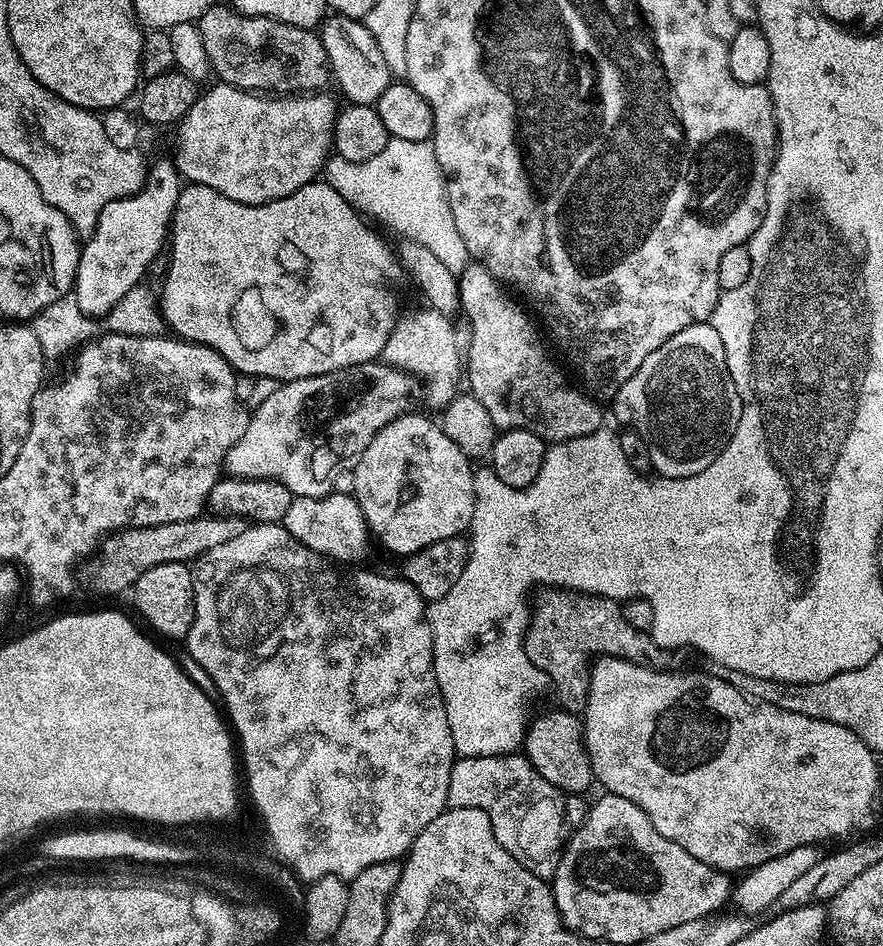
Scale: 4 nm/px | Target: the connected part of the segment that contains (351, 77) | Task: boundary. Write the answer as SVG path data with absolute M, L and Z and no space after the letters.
M332 14L319 25L318 35L328 55L331 79L340 87L345 101L348 104L375 105L382 90L393 83L394 77L386 66L386 58L382 58L382 50L378 50L378 42L374 42L366 25L359 20Z

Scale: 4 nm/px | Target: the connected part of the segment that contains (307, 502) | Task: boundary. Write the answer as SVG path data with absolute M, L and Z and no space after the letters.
M339 490L333 491L327 496L298 496L290 502L290 510L286 510L286 518L282 521L285 530L298 542L302 542L310 550L320 552L337 562L356 562L364 552L368 540L370 544L370 533L368 523L360 509L360 503L356 501L355 495L343 496Z

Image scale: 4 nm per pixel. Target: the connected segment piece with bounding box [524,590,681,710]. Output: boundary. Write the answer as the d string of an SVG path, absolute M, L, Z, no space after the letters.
M552 590L547 593L549 596L541 602L540 605L535 605L534 611L531 613L528 621L528 633L524 636L524 652L528 656L530 662L534 662L534 666L538 666L548 675L551 687L557 688L560 691L560 700L565 709L568 710L580 710L583 709L584 705L588 703L588 677L590 675L590 665L593 663L594 658L601 656L618 656L622 660L632 660L636 664L645 664L649 668L657 670L676 670L681 667L679 651L670 648L659 648L654 641L652 641L651 635L647 632L639 632L634 627L627 624L626 619L623 617L623 610L621 605L614 600L607 600L604 596L585 596L579 592L570 592L567 590Z

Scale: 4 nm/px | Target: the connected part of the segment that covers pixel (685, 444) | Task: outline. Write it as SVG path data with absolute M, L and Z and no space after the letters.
M711 322L686 326L686 330L678 330L678 334L662 342L662 346L626 378L612 402L613 414L631 431L642 434L642 442L646 442L646 450L650 450L651 467L666 478L690 478L706 470L730 442L742 414L742 398L738 398L738 390L726 366L722 338L718 338L718 330L714 330Z

